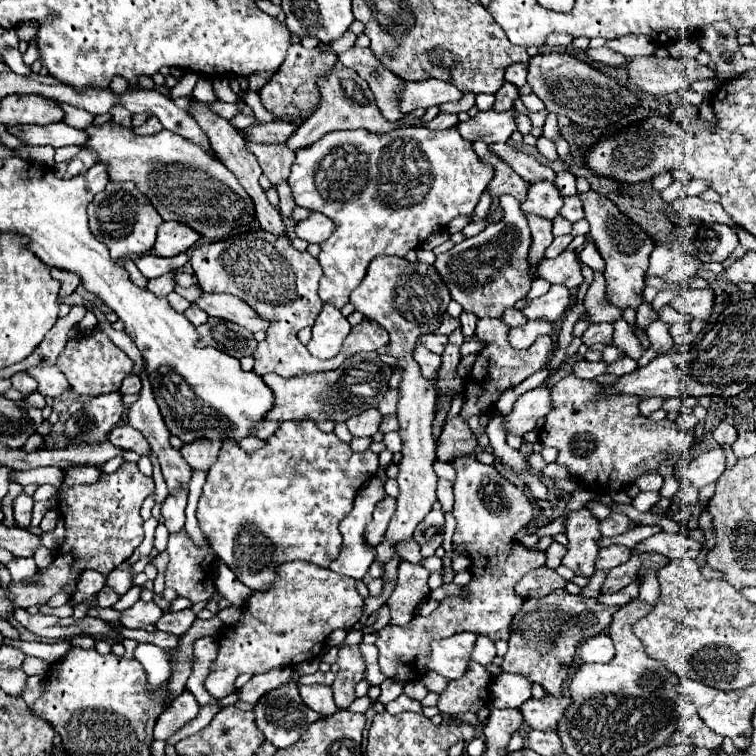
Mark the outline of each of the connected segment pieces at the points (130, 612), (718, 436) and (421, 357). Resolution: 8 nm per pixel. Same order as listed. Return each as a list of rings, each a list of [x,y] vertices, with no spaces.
[[[138,600],[132,608],[122,612],[120,622],[126,628],[142,628],[148,632],[154,632],[154,622],[162,616],[162,610],[156,606],[156,602],[144,602]]]
[[[720,422],[718,428],[712,432],[712,436],[714,436],[714,440],[718,442],[718,446],[730,446],[730,444],[736,440],[738,432],[736,432],[736,428],[734,428],[732,424]]]
[[[418,346],[414,350],[414,358],[422,366],[422,376],[428,378],[428,380],[432,380],[436,376],[438,368],[442,366],[442,358],[438,354],[434,354],[434,352],[428,352],[424,346]]]

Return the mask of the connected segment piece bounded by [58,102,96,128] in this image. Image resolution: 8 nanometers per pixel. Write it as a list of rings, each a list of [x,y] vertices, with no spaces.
[[[58,102],[62,108],[64,108],[64,112],[66,112],[66,118],[64,118],[64,122],[66,124],[72,124],[72,126],[76,126],[76,128],[86,128],[86,126],[90,126],[92,122],[94,122],[94,114],[90,114],[90,112],[86,112],[86,110],[82,110],[82,108],[74,108],[74,106],[70,106],[70,104],[64,104],[64,102]]]

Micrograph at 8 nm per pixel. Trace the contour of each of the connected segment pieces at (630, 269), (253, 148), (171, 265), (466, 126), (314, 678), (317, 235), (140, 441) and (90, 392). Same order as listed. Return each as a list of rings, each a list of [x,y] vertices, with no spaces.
[[[598,192],[580,194],[584,202],[586,220],[590,222],[590,236],[598,246],[602,258],[606,260],[606,290],[612,304],[626,308],[636,308],[640,304],[640,294],[644,290],[644,274],[648,270],[648,256],[656,248],[656,242],[626,214],[622,214],[612,200],[598,196]]]
[[[238,130],[244,140],[246,140],[246,150],[250,150],[258,164],[264,170],[264,176],[272,182],[278,184],[280,180],[286,180],[290,176],[290,166],[294,160],[294,152],[290,148],[286,148],[284,144],[258,144],[246,138],[246,134],[242,130]]]
[[[184,252],[174,256],[174,258],[162,258],[162,256],[156,256],[156,254],[144,254],[144,256],[134,258],[134,264],[138,266],[138,270],[146,278],[158,278],[158,276],[162,276],[166,272],[180,270],[186,262],[188,262],[188,256]]]
[[[506,110],[506,112],[478,112],[474,118],[470,118],[468,122],[460,122],[458,124],[458,132],[462,132],[462,136],[470,142],[506,142],[512,132],[516,132],[516,110]]]
[[[316,672],[310,676],[302,676],[300,684],[324,684],[324,686],[332,686],[336,674],[334,672]]]
[[[312,212],[306,220],[298,222],[296,228],[294,228],[296,236],[306,240],[306,242],[316,242],[316,244],[322,244],[332,232],[334,232],[334,222],[328,220],[324,214],[318,214],[318,212]]]
[[[118,424],[114,430],[110,430],[108,442],[112,442],[116,448],[122,448],[122,450],[134,450],[140,456],[152,454],[142,432],[138,432],[136,428],[130,428],[128,424]]]
[[[92,332],[88,336],[80,336],[78,340],[68,340],[62,356],[56,360],[56,366],[62,374],[66,374],[74,392],[90,398],[118,392],[120,382],[132,374],[132,360],[126,356],[126,352],[118,350],[118,346],[104,332]]]

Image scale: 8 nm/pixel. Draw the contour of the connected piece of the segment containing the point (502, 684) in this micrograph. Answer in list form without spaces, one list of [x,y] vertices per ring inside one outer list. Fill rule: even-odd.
[[[500,674],[490,684],[494,708],[520,708],[530,698],[530,680],[518,674]]]

